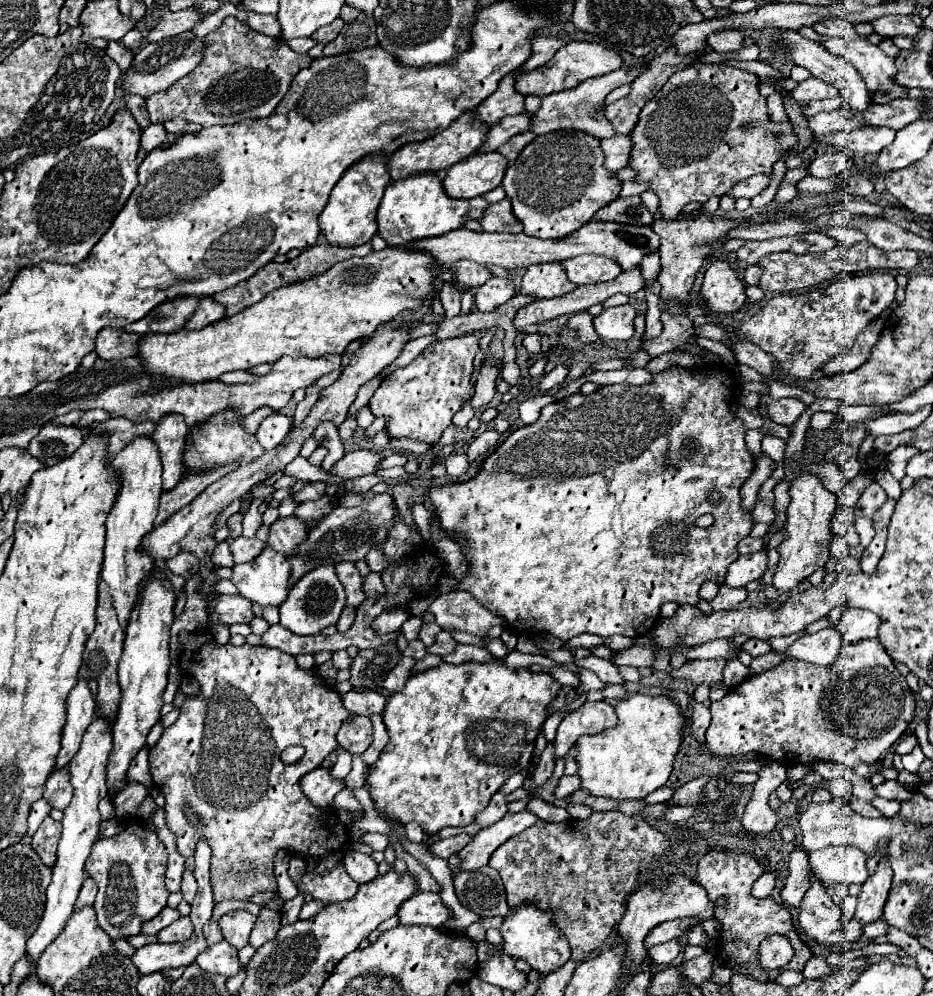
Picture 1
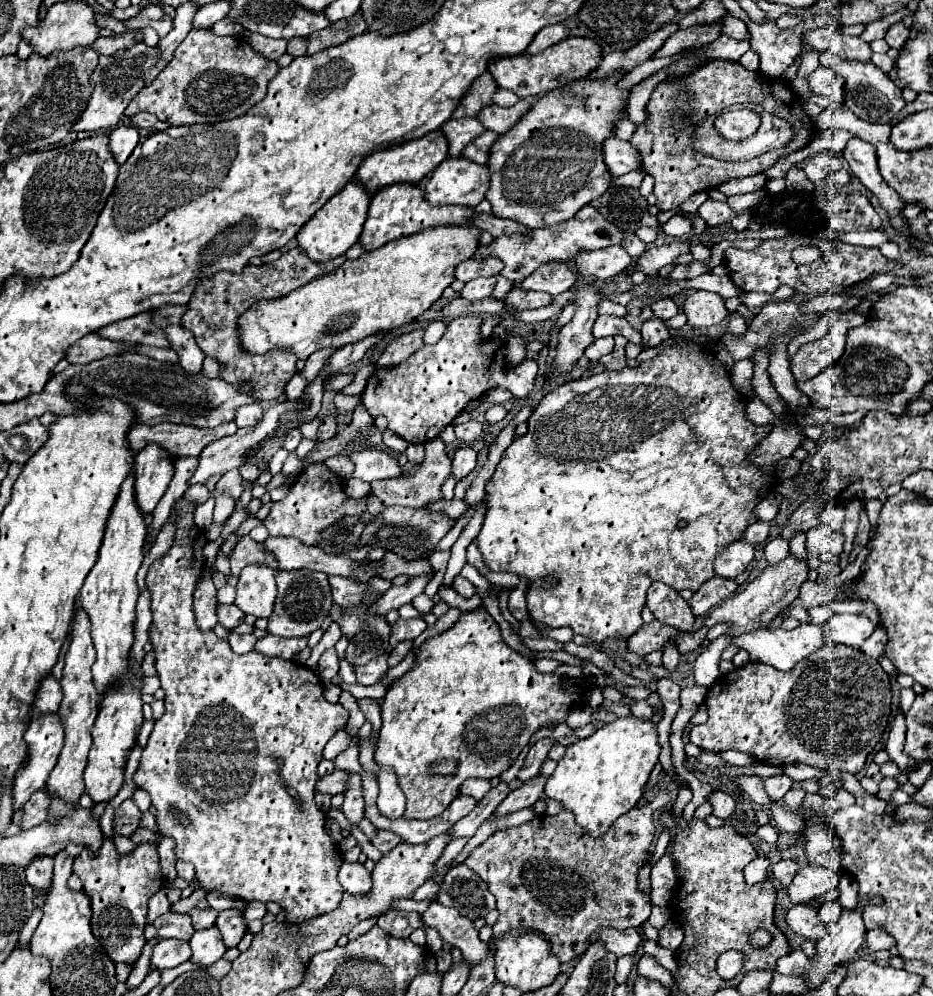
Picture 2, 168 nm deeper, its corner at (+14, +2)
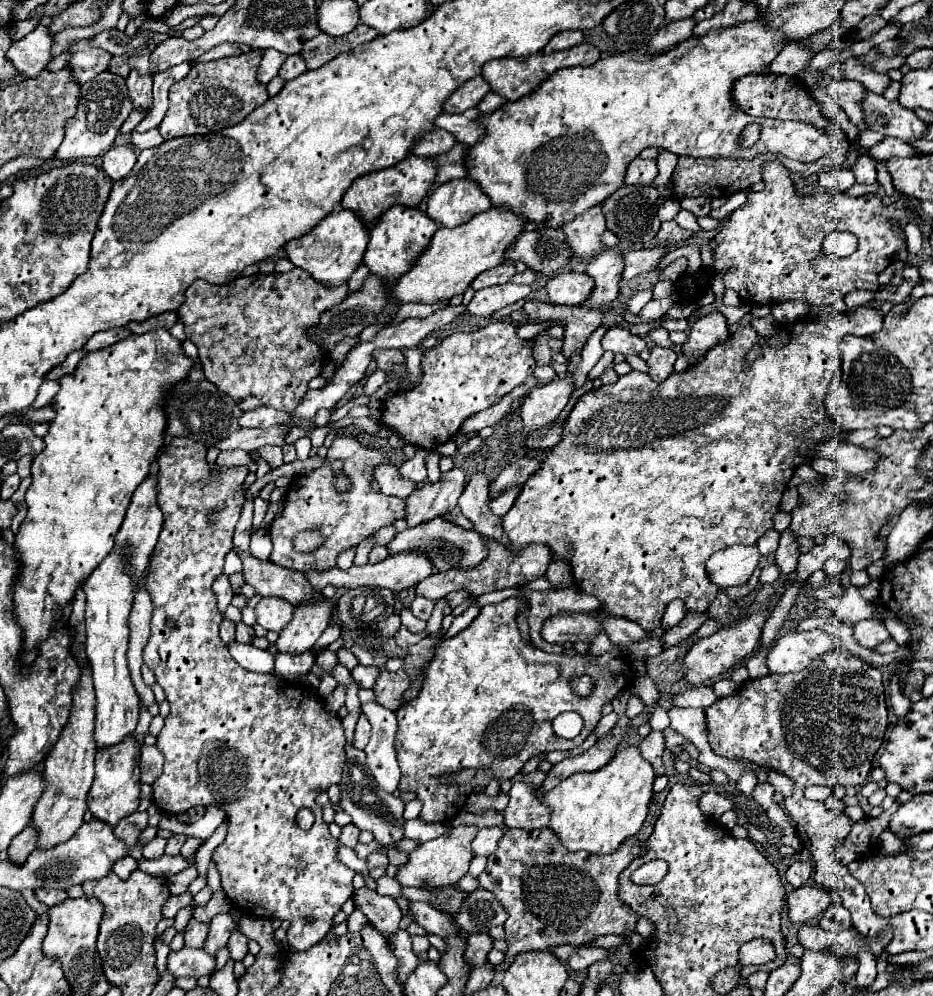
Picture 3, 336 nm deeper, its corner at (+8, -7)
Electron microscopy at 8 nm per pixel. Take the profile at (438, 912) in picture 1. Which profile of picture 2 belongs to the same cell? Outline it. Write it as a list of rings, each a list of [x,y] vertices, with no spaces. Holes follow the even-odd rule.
[[[432,901],[422,913],[422,923],[438,929],[442,939],[458,947],[470,965],[478,965],[478,961],[484,961],[490,955],[490,947],[488,943],[480,941],[474,923],[462,917],[456,909],[442,907],[438,901]]]

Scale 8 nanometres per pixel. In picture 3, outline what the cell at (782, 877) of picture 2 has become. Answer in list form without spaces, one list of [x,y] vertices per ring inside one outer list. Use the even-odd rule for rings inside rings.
[[[798,860],[798,862],[794,862],[794,864],[788,868],[786,880],[788,880],[794,888],[800,888],[800,886],[804,886],[804,884],[808,882],[810,874],[812,874],[812,864]]]

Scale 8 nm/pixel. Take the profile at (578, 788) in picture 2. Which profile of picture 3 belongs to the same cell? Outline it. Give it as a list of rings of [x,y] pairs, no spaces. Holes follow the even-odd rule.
[[[628,746],[598,772],[574,774],[538,800],[550,808],[552,818],[548,828],[564,846],[568,846],[568,850],[586,850],[590,854],[606,856],[616,852],[626,838],[632,838],[640,832],[648,814],[650,798],[654,794],[654,778],[652,764],[640,756],[638,748]]]

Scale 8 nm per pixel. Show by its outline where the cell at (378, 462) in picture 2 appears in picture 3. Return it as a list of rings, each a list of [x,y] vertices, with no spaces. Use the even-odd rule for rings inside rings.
[[[416,448],[416,454],[412,460],[406,460],[402,466],[400,466],[400,474],[404,478],[410,478],[414,480],[416,484],[424,482],[426,480],[426,456],[430,452],[424,450],[424,448]]]

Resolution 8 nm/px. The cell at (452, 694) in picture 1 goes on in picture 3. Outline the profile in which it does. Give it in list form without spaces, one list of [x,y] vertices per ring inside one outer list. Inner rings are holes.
[[[508,598],[500,604],[490,604],[480,610],[480,616],[474,618],[474,622],[458,632],[452,638],[442,640],[442,644],[436,648],[436,656],[426,668],[426,680],[416,700],[404,704],[396,716],[398,716],[398,730],[396,730],[396,754],[400,764],[400,792],[414,792],[418,800],[422,802],[420,818],[424,822],[448,822],[454,814],[458,814],[466,804],[466,792],[458,792],[458,786],[440,782],[438,778],[446,774],[460,772],[462,768],[474,768],[476,776],[466,786],[476,784],[488,784],[492,778],[498,782],[510,780],[514,774],[522,770],[522,766],[540,754],[548,754],[552,750],[572,750],[574,746],[580,746],[594,730],[602,716],[602,706],[610,702],[618,692],[622,692],[630,676],[634,680],[636,674],[632,674],[632,666],[628,666],[626,660],[612,660],[612,664],[594,664],[594,654],[548,654],[540,648],[534,648],[532,642],[522,640],[516,618],[520,616],[518,608],[526,608],[526,602],[518,598]],[[586,672],[594,672],[596,680],[596,692],[592,692],[590,698],[578,698],[570,686],[570,676],[582,676]],[[566,712],[578,712],[584,720],[584,728],[580,736],[574,740],[566,740],[554,734],[552,720]]]

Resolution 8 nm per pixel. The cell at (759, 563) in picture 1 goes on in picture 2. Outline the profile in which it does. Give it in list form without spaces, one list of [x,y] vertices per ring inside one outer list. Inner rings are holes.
[[[734,541],[716,557],[714,571],[724,579],[736,579],[752,559],[754,559],[754,547],[750,543]]]

